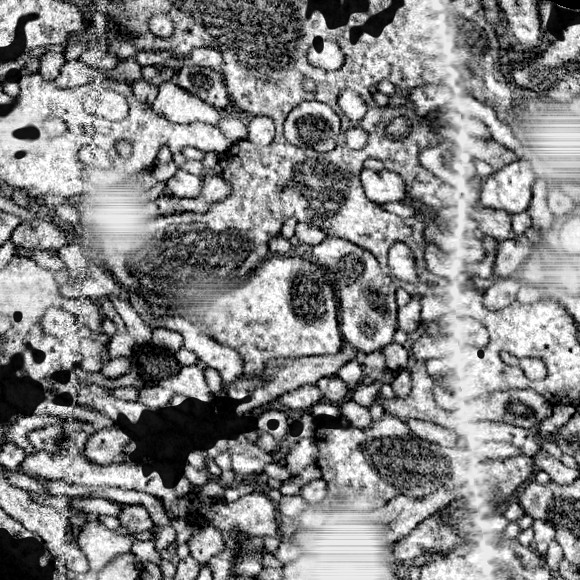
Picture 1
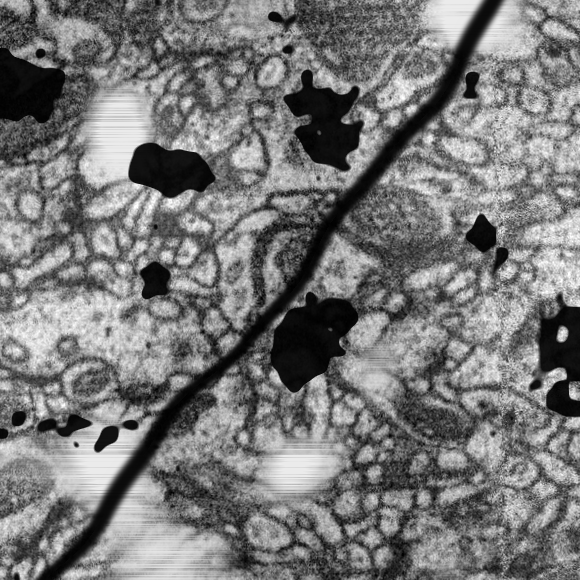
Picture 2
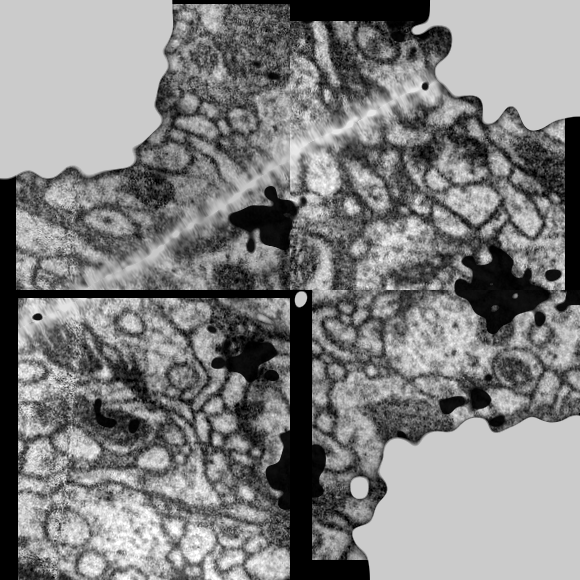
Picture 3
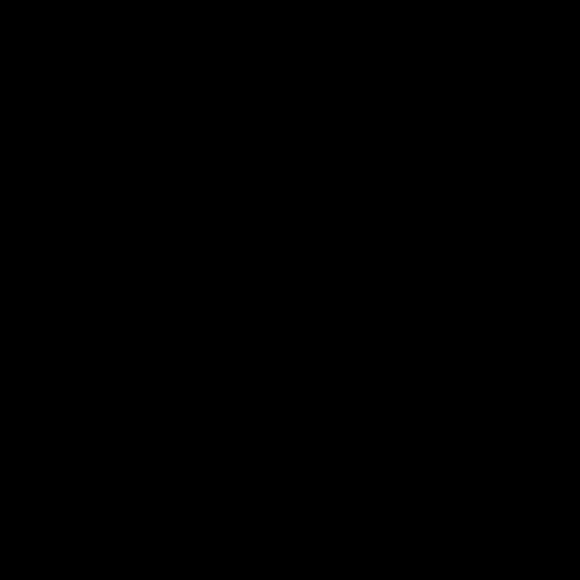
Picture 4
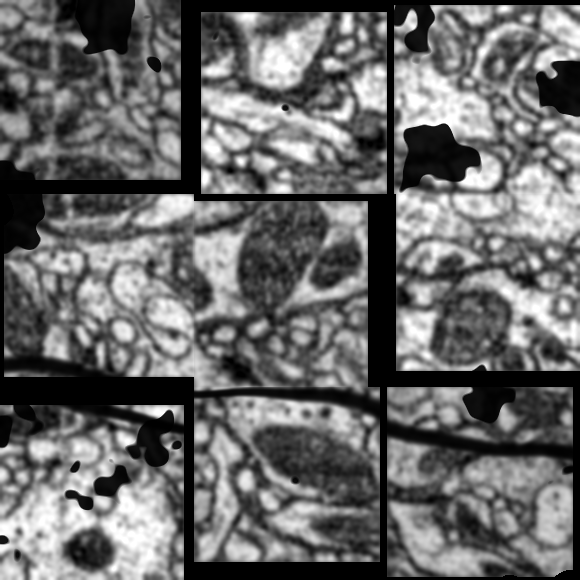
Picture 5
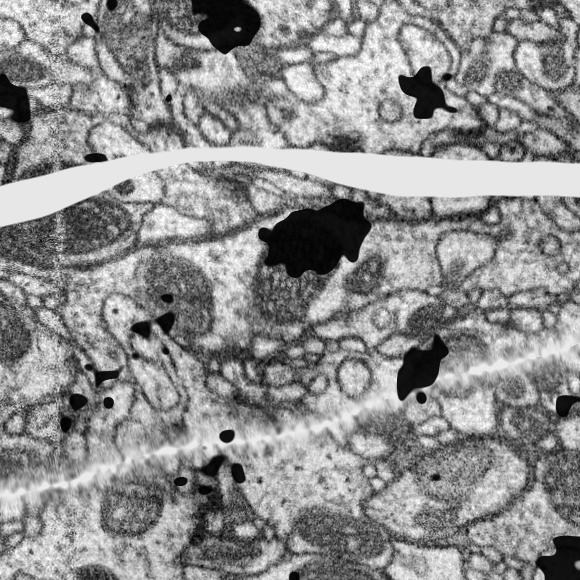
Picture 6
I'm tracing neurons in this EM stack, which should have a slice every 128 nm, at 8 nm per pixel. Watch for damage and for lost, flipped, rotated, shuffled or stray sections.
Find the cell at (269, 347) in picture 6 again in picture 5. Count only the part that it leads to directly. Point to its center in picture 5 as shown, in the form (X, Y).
(258, 329)

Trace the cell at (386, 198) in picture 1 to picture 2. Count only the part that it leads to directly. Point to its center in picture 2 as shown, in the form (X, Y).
(249, 156)

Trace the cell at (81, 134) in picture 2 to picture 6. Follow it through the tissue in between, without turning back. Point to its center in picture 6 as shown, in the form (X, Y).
(489, 113)

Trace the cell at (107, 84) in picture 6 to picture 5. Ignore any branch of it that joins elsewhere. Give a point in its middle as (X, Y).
(103, 97)

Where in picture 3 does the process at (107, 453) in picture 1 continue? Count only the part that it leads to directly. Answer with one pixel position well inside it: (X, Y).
(78, 446)

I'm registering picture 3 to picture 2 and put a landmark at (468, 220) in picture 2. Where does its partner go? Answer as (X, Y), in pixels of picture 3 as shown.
(102, 231)

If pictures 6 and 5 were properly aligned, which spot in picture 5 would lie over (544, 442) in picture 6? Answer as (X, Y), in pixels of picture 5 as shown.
(526, 418)

